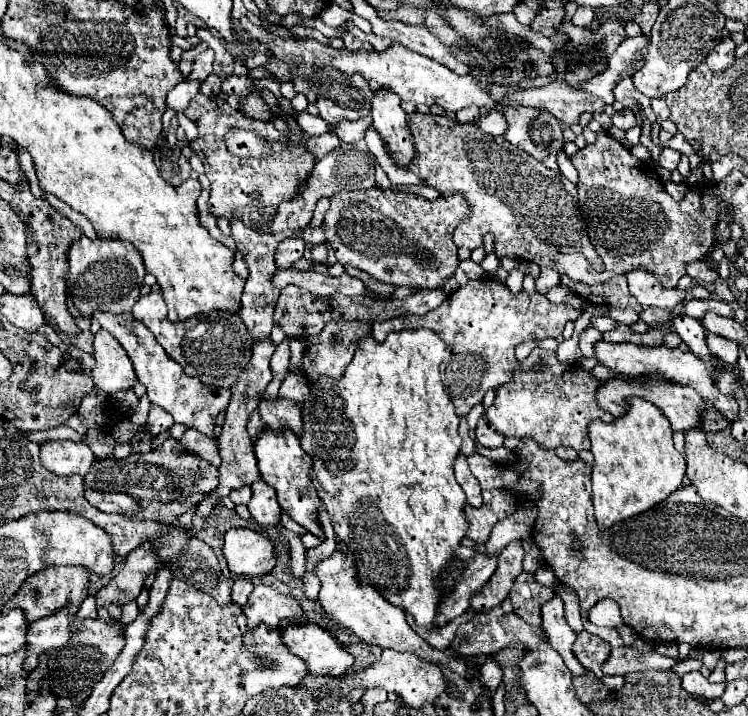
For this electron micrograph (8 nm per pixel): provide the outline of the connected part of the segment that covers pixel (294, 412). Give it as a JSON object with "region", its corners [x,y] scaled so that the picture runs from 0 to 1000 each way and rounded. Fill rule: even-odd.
{"region":[[[372,554],[348,557],[345,571],[356,594],[361,599],[369,599],[369,605],[380,605],[380,599],[388,599],[393,608],[404,608],[406,585],[404,585],[404,571],[396,560],[372,557]]]}

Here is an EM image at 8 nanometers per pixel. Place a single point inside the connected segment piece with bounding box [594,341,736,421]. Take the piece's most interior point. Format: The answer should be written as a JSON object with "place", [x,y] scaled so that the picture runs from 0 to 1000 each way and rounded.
{"place":[840,501]}

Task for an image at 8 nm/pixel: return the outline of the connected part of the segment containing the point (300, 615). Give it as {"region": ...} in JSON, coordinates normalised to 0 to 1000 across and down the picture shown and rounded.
{"region":[[[340,817],[340,825],[332,834],[332,842],[324,848],[332,865],[332,876],[342,876],[345,870],[358,873],[358,878],[374,876],[377,865],[382,867],[409,867],[409,856],[404,845],[390,834],[380,831],[361,817]]]}

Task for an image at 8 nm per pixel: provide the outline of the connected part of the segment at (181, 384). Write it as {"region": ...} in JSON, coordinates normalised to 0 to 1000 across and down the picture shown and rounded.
{"region":[[[131,434],[120,446],[128,446],[136,454],[136,459],[147,462],[150,471],[166,485],[168,496],[174,499],[174,504],[179,510],[184,529],[195,538],[195,546],[198,546],[198,554],[203,563],[219,568],[233,582],[233,591],[246,591],[257,599],[265,599],[267,605],[289,610],[283,582],[302,574],[305,560],[307,560],[307,543],[281,541],[281,538],[262,532],[262,527],[251,527],[249,521],[243,521],[243,513],[233,501],[227,501],[219,493],[219,487],[214,487],[209,471],[201,465],[201,459],[190,448],[179,446],[176,437],[150,440],[150,437]]]}

